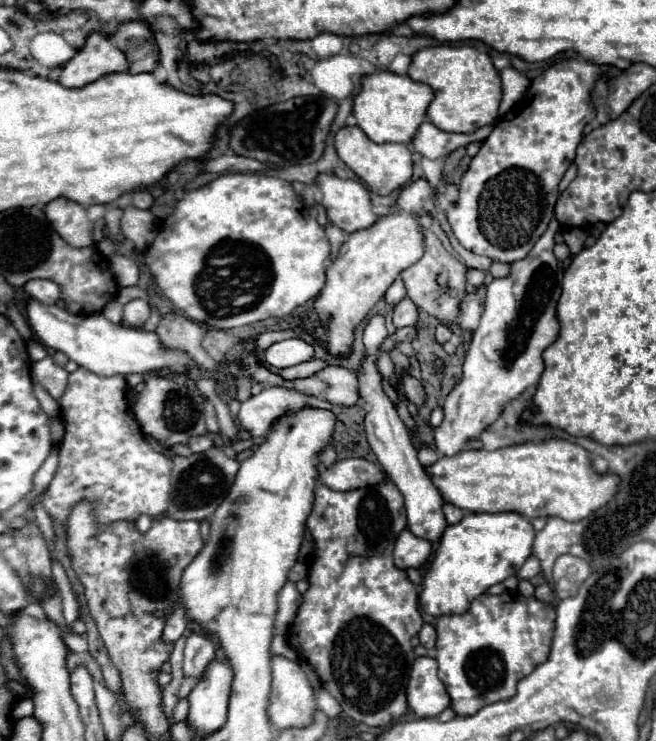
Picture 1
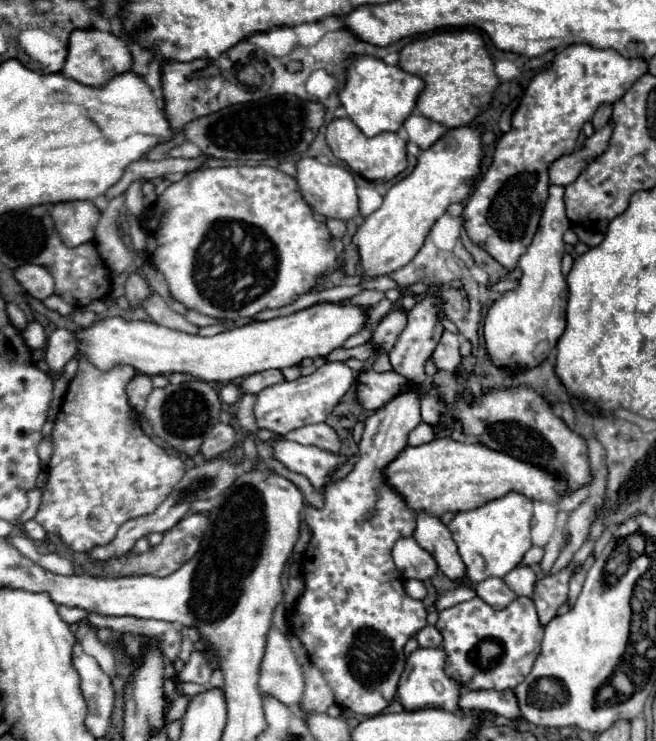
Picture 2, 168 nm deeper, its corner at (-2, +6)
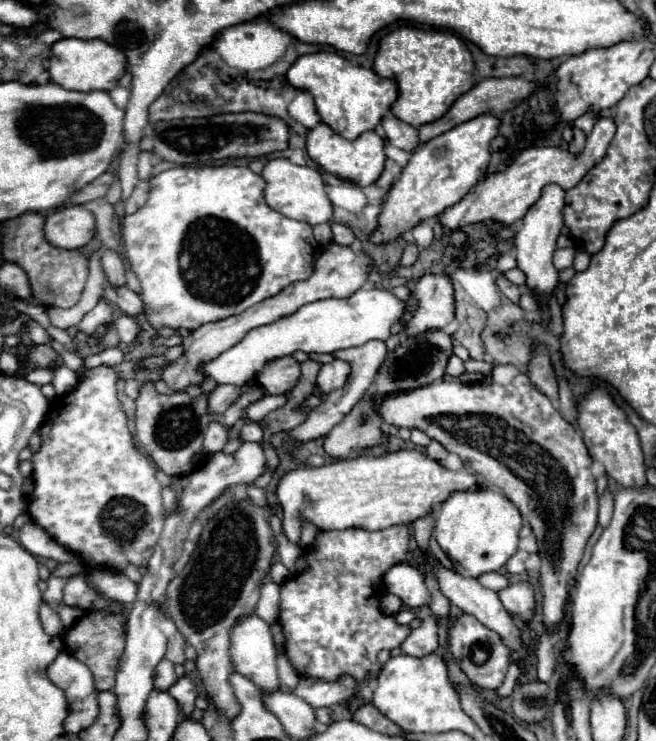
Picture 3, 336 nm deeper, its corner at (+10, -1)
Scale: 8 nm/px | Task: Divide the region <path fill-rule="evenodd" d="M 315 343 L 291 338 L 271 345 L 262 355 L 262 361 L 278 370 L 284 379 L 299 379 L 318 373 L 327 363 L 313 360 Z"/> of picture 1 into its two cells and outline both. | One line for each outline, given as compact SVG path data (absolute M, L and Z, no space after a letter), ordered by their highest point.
M291 338L271 345L262 355L262 361L269 367L282 370L299 363L313 360L315 343L300 338Z
M311 360L306 361L305 363L299 363L293 367L286 367L282 370L278 370L278 374L284 377L284 379L299 379L310 377L311 375L318 373L318 371L326 366L327 363L324 360Z

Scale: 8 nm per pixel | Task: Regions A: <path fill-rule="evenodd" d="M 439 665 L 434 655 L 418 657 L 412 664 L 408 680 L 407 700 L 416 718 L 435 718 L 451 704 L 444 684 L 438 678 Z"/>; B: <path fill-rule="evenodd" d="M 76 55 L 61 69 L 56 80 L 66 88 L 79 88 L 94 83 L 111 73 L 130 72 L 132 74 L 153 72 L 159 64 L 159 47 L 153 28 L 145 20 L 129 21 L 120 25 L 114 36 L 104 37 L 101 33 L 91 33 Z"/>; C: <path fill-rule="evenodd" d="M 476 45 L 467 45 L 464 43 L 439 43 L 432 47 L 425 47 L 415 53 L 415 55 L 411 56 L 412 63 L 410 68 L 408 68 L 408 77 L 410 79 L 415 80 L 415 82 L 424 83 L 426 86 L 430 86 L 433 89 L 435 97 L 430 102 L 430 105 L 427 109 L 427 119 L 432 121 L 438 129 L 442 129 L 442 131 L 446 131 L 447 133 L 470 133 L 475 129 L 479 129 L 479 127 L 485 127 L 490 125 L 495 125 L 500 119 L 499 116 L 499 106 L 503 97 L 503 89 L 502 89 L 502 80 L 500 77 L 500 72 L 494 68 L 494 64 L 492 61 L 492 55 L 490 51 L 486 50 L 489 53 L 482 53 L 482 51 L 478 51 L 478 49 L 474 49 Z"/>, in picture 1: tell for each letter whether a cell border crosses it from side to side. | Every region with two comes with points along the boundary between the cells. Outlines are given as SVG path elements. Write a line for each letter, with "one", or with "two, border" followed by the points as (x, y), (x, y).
A: one
B: two, border (110, 39), (125, 56), (129, 71)
C: one

